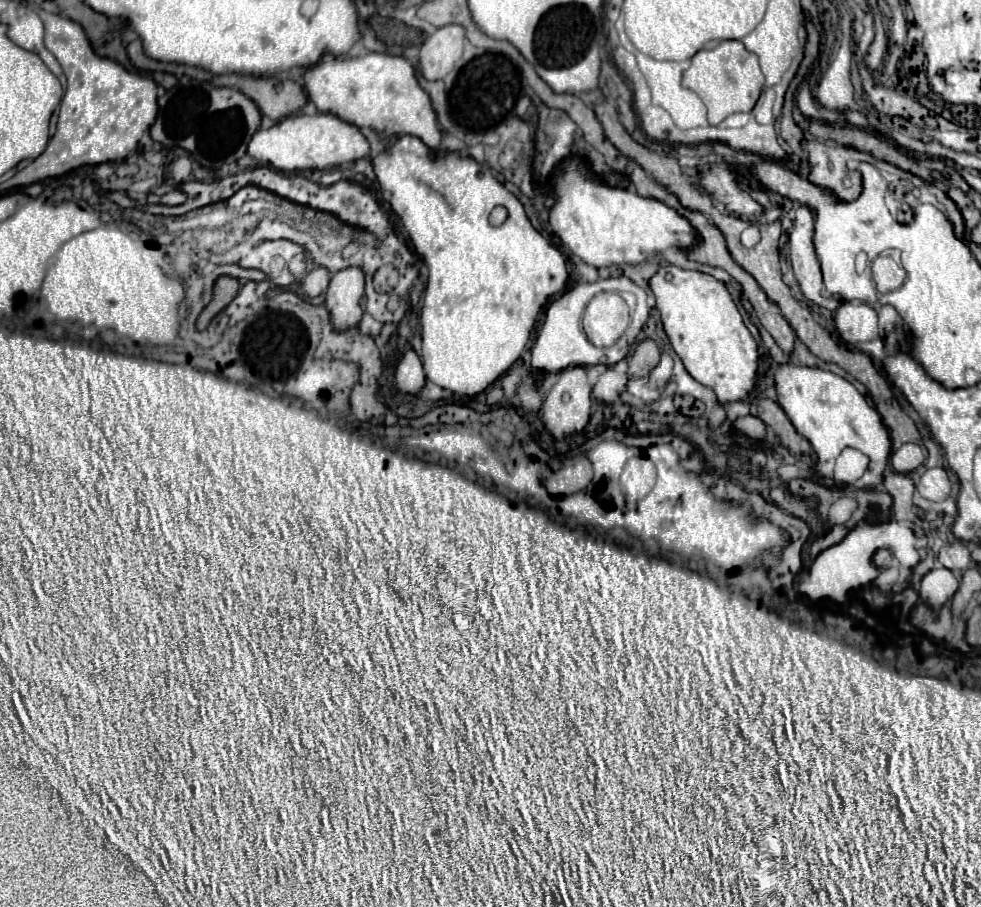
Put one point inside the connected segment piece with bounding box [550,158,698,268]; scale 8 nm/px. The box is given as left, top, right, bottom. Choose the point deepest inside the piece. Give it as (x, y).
(603, 226)

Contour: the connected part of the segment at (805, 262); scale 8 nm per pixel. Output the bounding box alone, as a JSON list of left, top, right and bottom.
[788,206,840,310]

